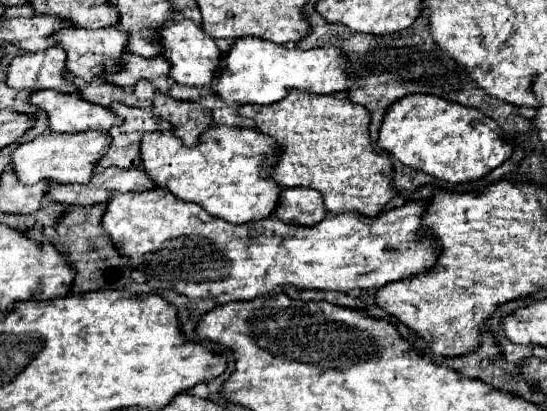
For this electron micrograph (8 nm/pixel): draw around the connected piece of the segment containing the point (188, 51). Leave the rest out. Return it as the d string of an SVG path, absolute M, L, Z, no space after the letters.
M191 19L181 21L169 21L159 29L159 39L163 47L163 57L171 63L171 79L185 87L205 87L211 83L211 79L221 73L221 59L223 51L215 43L213 37L209 37L199 25L195 25Z

